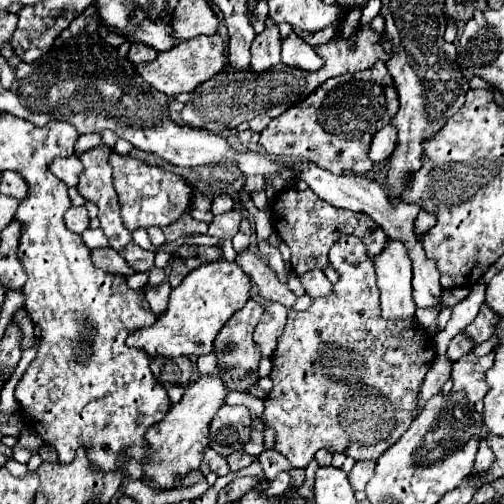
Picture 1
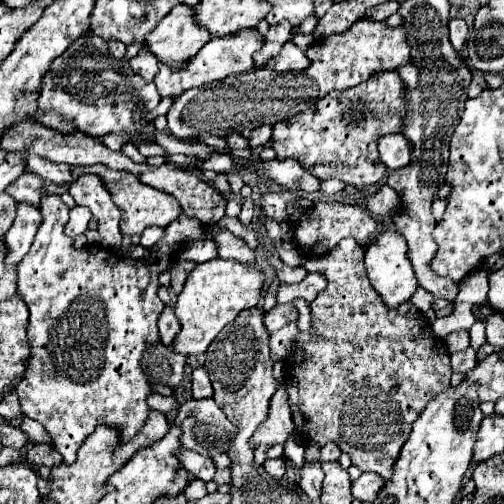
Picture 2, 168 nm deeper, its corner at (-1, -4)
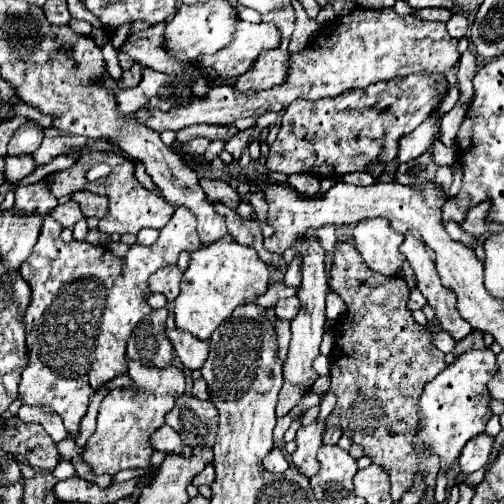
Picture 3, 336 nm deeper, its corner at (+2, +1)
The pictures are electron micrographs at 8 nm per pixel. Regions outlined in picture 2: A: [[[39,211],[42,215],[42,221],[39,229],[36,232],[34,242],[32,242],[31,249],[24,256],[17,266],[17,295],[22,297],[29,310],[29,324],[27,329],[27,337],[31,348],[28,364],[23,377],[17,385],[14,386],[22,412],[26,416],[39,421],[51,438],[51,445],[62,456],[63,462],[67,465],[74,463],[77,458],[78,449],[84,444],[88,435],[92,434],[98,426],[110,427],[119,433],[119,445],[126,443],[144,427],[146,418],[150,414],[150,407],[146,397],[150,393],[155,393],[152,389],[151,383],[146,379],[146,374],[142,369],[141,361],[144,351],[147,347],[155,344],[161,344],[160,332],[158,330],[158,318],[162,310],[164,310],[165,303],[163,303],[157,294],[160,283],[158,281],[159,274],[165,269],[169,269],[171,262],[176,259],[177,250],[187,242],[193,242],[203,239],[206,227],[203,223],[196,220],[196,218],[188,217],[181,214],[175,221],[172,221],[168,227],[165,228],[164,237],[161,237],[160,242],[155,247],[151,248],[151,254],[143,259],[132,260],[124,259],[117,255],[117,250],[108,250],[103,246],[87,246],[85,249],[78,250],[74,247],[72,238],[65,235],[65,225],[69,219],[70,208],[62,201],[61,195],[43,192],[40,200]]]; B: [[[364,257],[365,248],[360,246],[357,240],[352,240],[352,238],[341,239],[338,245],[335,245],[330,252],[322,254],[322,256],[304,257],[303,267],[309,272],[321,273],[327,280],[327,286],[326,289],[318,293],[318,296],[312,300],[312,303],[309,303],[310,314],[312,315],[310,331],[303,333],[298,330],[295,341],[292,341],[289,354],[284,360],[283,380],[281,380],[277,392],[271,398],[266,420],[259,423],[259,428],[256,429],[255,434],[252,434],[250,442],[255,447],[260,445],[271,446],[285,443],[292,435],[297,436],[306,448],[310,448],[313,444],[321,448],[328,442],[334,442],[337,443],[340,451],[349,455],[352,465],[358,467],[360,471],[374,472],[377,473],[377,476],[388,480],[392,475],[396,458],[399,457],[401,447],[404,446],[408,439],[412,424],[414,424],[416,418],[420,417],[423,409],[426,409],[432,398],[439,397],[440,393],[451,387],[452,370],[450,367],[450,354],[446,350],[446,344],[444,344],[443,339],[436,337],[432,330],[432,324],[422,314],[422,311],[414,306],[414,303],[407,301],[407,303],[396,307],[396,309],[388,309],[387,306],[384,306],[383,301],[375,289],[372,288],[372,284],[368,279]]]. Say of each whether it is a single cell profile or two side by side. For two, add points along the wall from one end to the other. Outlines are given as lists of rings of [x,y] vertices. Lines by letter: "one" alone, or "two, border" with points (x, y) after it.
A: one
B: two, border (281, 381), (287, 394), (286, 399), (290, 409), (293, 434)

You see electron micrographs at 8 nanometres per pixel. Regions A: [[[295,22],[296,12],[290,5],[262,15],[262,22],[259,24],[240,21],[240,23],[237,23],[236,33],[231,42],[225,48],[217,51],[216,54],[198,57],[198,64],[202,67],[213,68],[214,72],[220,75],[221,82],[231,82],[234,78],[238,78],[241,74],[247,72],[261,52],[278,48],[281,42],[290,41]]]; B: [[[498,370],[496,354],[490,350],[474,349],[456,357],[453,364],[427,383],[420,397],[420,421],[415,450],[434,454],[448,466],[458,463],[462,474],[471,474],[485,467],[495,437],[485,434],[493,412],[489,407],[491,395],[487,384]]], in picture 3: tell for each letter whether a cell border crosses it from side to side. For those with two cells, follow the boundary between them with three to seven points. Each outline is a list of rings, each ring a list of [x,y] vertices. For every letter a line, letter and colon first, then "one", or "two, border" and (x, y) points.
A: two, border (262, 21), (271, 23), (280, 32), (279, 35), (283, 41)
B: two, border (484, 433), (475, 435), (460, 450), (456, 459), (457, 462)

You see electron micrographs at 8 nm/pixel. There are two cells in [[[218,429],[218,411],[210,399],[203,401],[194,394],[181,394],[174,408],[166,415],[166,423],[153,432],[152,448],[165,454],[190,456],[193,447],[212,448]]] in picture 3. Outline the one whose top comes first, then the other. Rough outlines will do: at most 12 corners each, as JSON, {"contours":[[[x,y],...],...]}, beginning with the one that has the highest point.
{"contours":[[[181,394],[166,423],[187,446],[212,448],[218,411]],[[167,423],[153,432],[154,450],[190,456],[192,450]]]}

